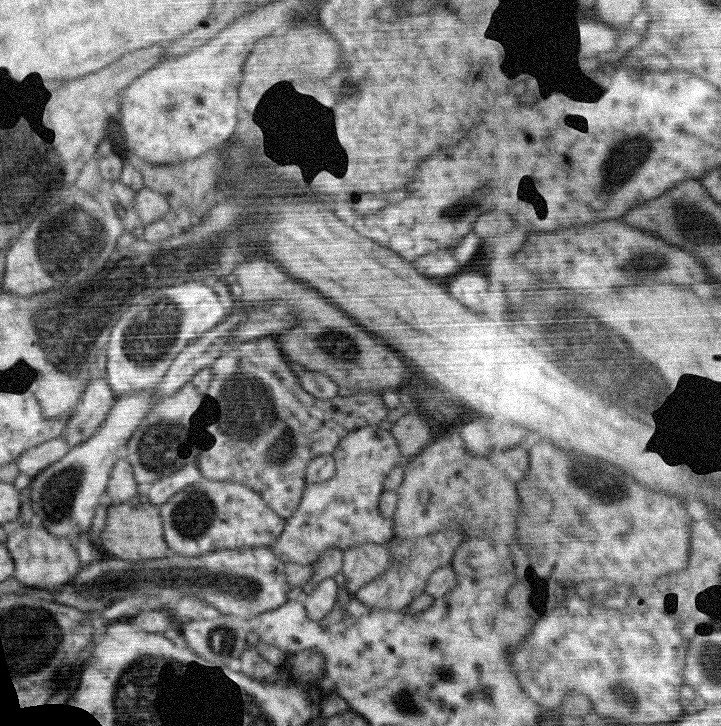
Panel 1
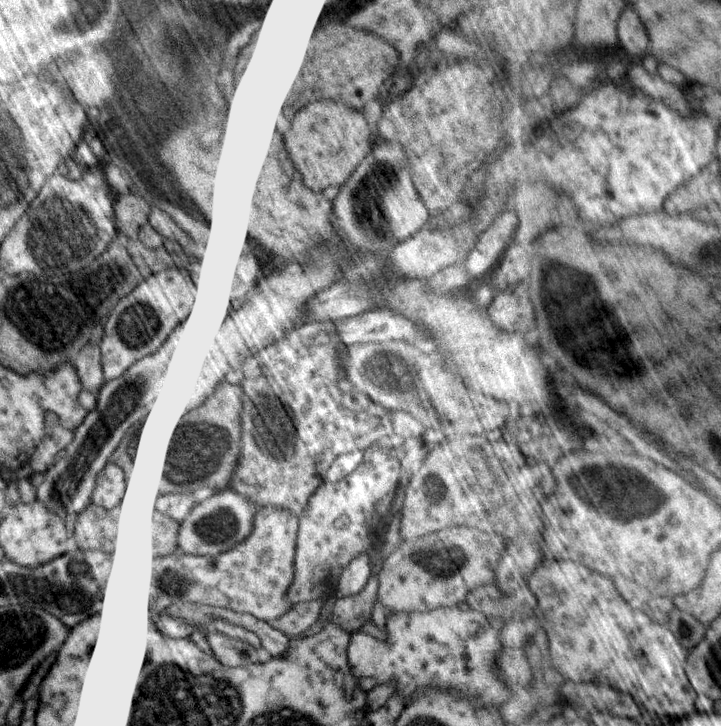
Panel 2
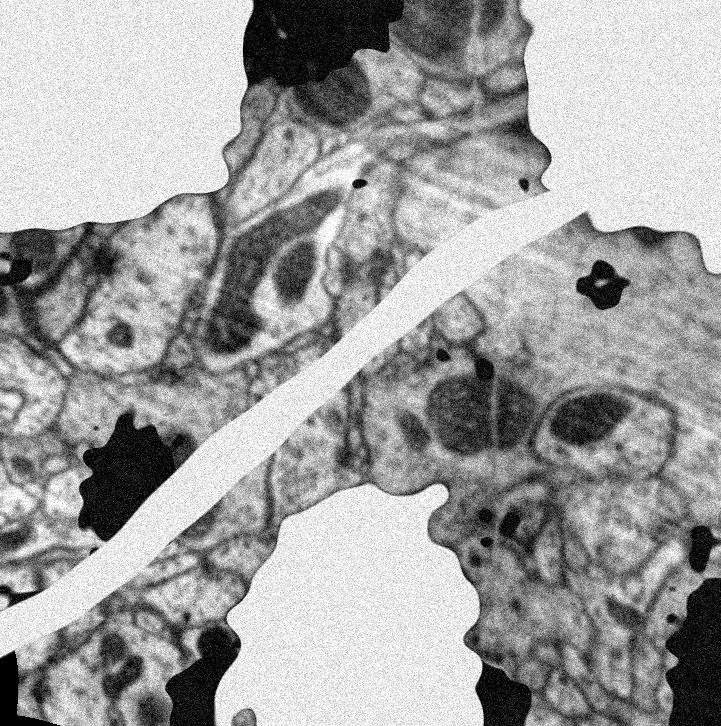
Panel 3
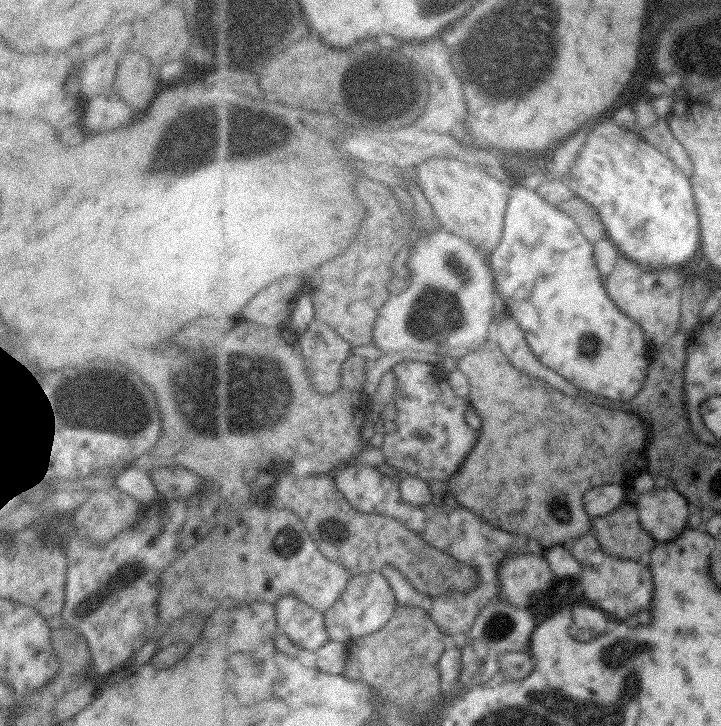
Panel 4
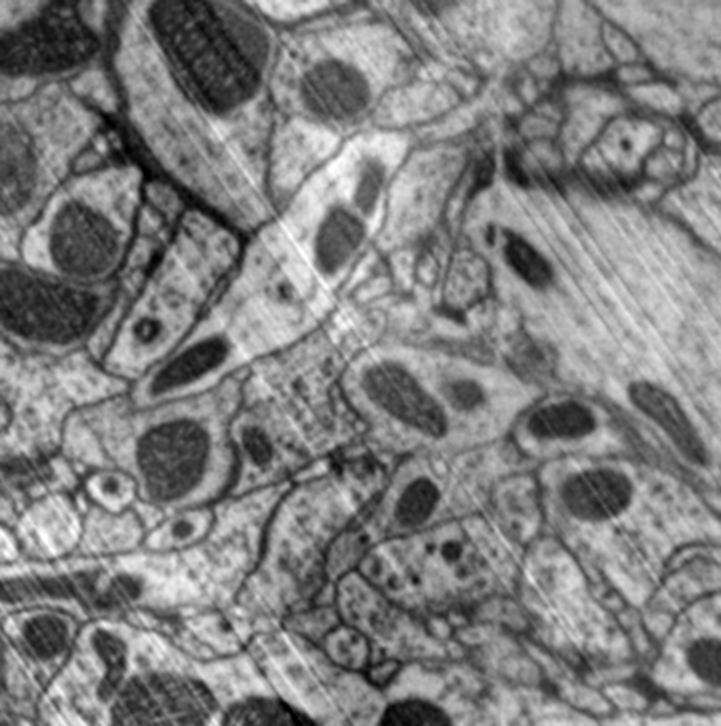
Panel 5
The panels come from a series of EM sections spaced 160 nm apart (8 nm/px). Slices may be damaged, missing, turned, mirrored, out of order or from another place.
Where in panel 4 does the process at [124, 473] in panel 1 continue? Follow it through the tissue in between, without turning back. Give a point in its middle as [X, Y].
[601, 500]

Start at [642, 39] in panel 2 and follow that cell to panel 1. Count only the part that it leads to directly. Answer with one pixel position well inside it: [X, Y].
[625, 0]

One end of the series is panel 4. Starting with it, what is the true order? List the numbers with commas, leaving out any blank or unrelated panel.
4, 3, 5, 2, 1

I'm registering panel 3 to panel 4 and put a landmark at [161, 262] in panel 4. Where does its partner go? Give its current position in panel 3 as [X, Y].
[568, 284]

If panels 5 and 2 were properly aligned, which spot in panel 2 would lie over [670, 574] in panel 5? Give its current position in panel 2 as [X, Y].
[694, 579]

